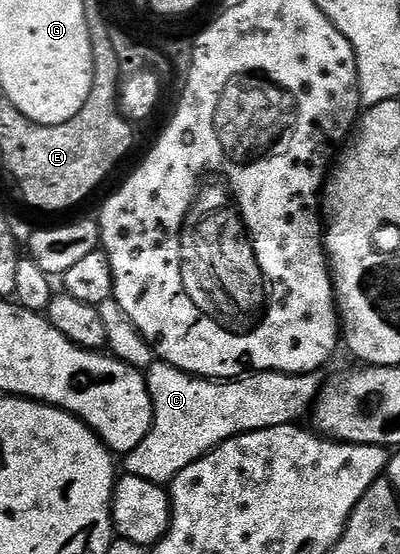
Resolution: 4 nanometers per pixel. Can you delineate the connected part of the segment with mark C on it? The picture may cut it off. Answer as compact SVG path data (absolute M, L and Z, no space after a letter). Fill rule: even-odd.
M156 360L145 371L149 395L153 403L153 423L149 435L141 439L141 443L126 454L126 472L132 477L140 477L155 485L166 486L189 463L201 459L211 449L216 449L234 437L243 433L268 429L269 427L292 424L312 408L322 388L322 378L318 374L287 374L277 372L252 372L230 381L213 381L205 377L192 377L177 367Z

